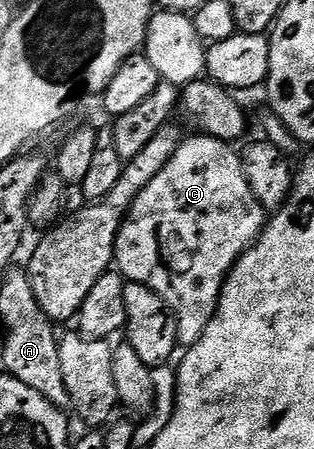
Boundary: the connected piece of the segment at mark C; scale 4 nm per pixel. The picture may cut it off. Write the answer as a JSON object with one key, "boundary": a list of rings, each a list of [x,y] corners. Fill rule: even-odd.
{"boundary":[[[194,133],[191,139],[190,136],[183,138],[168,165],[164,165],[134,198],[116,237],[114,263],[117,270],[129,282],[152,289],[152,293],[166,302],[178,322],[178,342],[183,348],[196,345],[196,341],[204,337],[204,329],[208,329],[208,321],[212,321],[228,273],[266,226],[268,212],[256,201],[252,185],[248,185],[248,177],[244,177],[241,154],[234,150],[231,144],[213,139],[211,135]]]}

